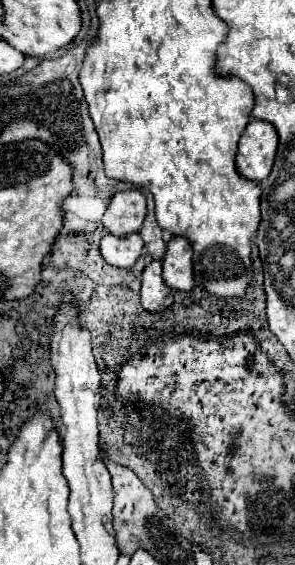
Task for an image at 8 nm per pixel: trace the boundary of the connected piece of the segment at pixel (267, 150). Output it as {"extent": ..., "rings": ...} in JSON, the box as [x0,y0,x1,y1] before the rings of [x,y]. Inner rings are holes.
{"extent":[237,120,277,182],"rings":[[[251,120],[241,134],[237,150],[239,172],[255,182],[269,176],[275,152],[277,152],[277,132],[273,124],[263,120]]]}

